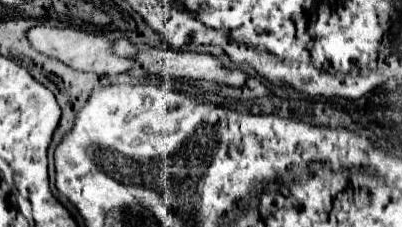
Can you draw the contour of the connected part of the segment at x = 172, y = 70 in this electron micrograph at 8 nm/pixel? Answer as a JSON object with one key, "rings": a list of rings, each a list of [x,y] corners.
{"rings":[[[150,48],[150,50],[136,54],[134,60],[140,62],[140,66],[144,66],[148,72],[164,74],[172,78],[210,80],[210,82],[224,82],[232,86],[244,86],[248,80],[248,74],[244,70],[226,68],[212,54]]]}

